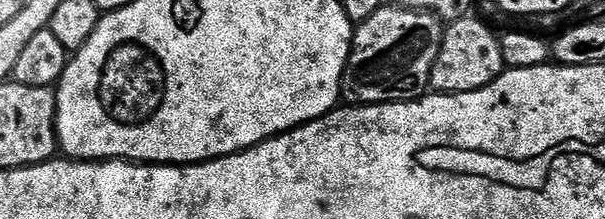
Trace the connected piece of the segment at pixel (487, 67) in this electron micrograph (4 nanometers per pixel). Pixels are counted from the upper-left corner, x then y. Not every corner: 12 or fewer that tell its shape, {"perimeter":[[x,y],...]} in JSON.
{"perimeter":[[464,16],[443,31],[430,89],[464,94],[503,73],[500,35]]}

